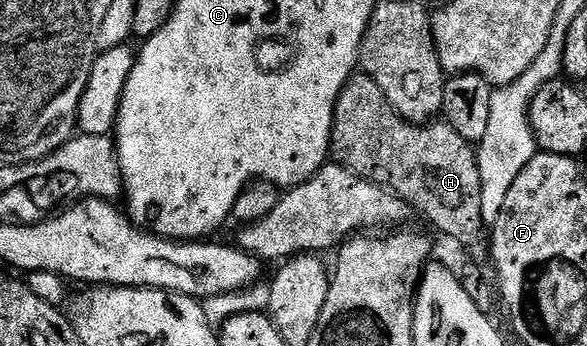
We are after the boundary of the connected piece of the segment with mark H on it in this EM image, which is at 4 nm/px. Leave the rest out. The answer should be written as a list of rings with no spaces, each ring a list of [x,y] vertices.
[[[356,73],[344,85],[335,106],[329,155],[353,174],[400,195],[449,238],[460,239],[467,247],[477,246],[482,239],[484,242],[476,148],[446,121],[416,125],[401,118],[371,76]]]

